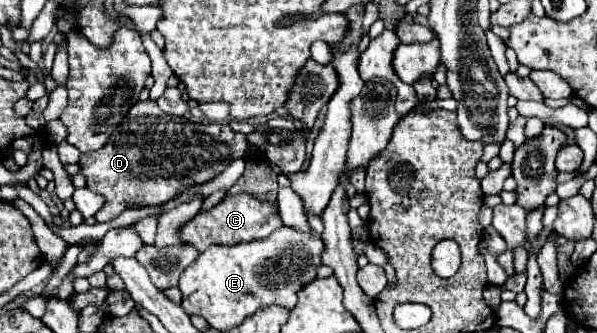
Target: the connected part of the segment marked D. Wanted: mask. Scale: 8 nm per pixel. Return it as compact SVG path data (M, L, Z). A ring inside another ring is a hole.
M153 100L133 104L119 126L121 132L115 130L101 150L87 152L79 160L79 172L87 178L87 188L107 196L105 206L95 214L97 222L113 220L129 204L159 206L171 200L179 190L189 190L195 184L213 180L227 168L227 160L231 164L247 152L245 134L233 132L231 126L205 126L169 116L161 112Z

